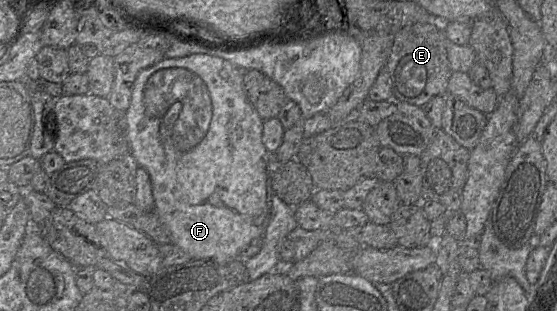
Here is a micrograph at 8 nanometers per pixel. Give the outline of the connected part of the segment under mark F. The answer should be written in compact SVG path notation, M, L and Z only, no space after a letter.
M191 54L181 58L164 58L153 66L142 69L133 84L130 105L124 113L127 122L129 157L134 165L147 170L154 197L154 211L165 228L170 243L185 251L191 259L212 259L219 263L226 263L238 259L242 252L256 238L263 238L265 230L272 218L271 186L274 164L283 163L275 160L263 142L263 122L248 101L243 90L243 70L230 61L208 54Z

